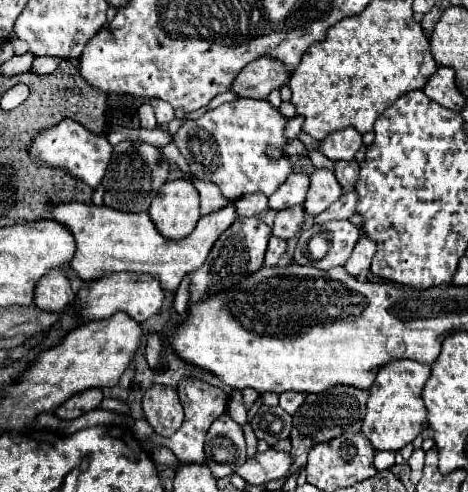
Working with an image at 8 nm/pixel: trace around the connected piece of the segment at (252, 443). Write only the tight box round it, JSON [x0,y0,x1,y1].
[243,424,257,458]

